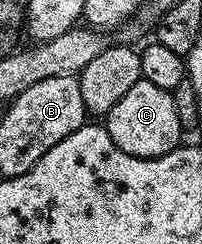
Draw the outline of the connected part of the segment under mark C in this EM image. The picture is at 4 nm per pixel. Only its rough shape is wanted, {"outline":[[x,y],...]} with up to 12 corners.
{"outline":[[141,78],[104,116],[131,157],[182,146],[172,91]]}

